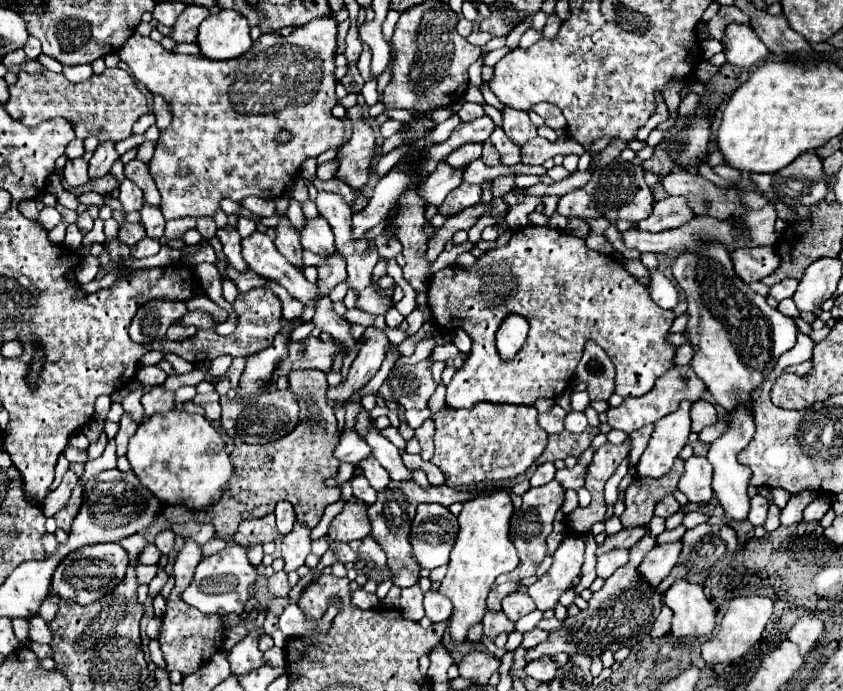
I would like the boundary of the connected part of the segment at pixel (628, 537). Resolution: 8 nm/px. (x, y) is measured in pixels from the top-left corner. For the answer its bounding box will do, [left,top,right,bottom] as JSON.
[596,527,646,555]

